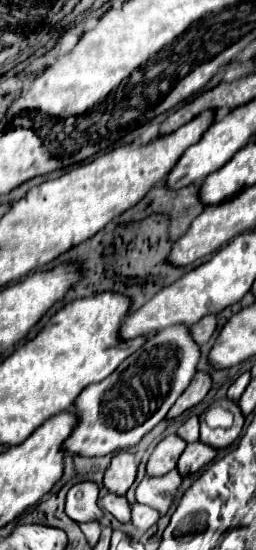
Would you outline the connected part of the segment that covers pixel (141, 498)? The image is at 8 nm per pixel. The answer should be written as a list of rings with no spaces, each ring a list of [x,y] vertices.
[[[172,469],[168,475],[162,475],[162,477],[146,475],[136,487],[136,501],[152,507],[160,515],[164,515],[174,501],[174,491],[180,485],[180,481],[182,481],[182,477],[176,469]]]

